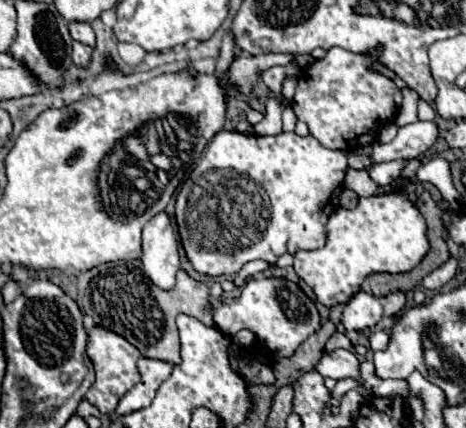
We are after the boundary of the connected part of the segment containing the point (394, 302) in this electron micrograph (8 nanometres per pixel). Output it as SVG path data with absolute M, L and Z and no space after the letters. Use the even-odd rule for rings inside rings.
M396 291L396 293L390 293L384 297L384 315L392 317L396 315L398 311L402 311L406 305L406 295L404 291Z

